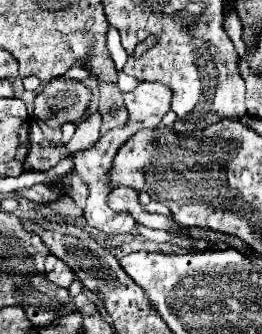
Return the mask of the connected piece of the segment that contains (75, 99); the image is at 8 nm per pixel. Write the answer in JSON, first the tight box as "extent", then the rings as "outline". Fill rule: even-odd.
{"extent":[34,78,92,128],"outline":[[[56,78],[48,82],[34,98],[34,118],[50,128],[60,128],[66,122],[78,122],[92,100],[92,92],[80,82]]]}

